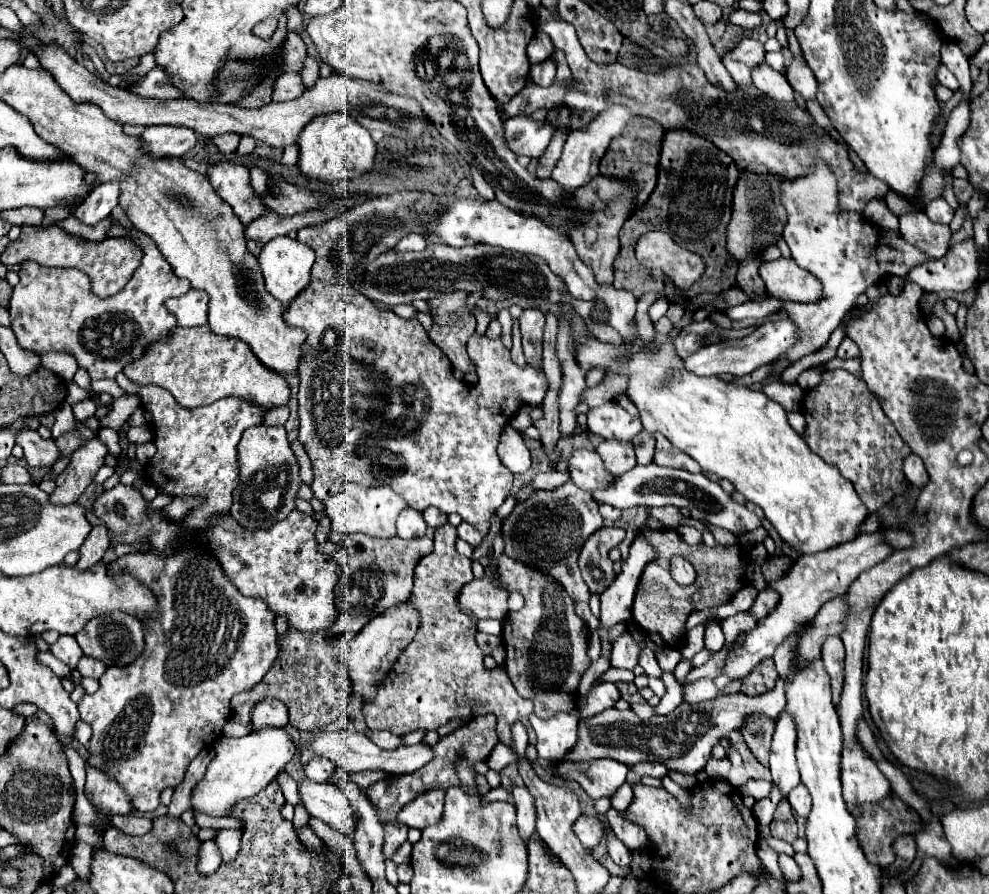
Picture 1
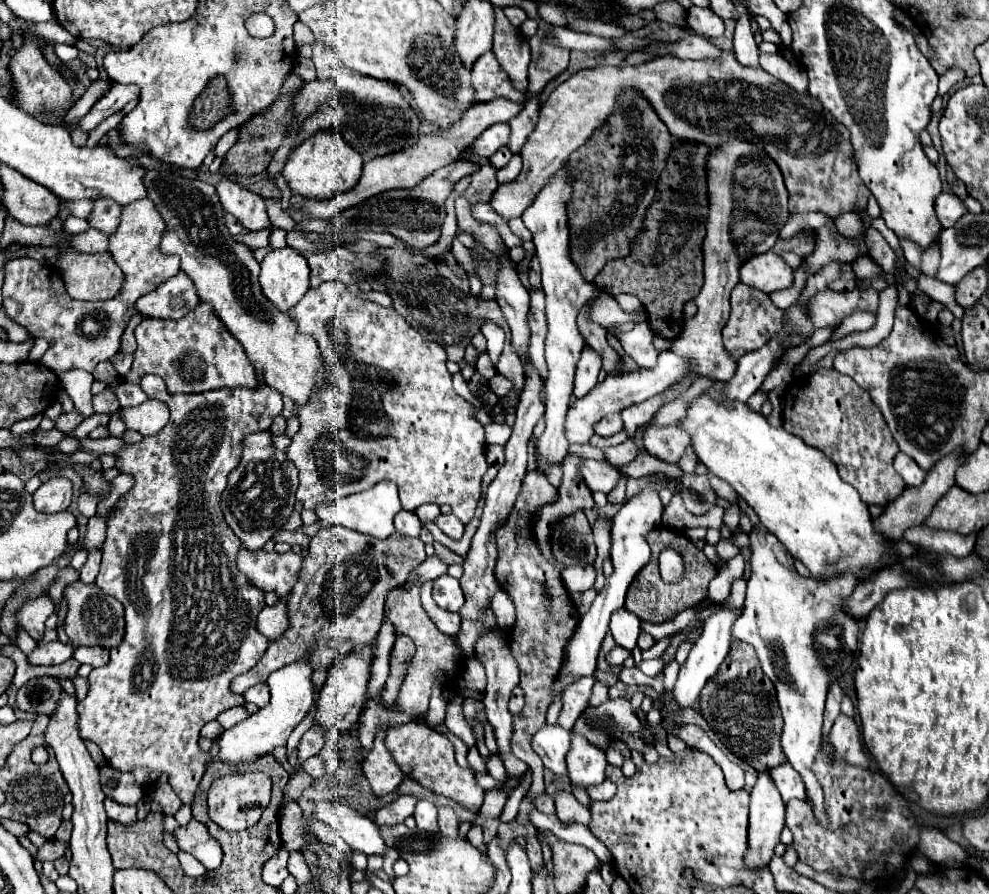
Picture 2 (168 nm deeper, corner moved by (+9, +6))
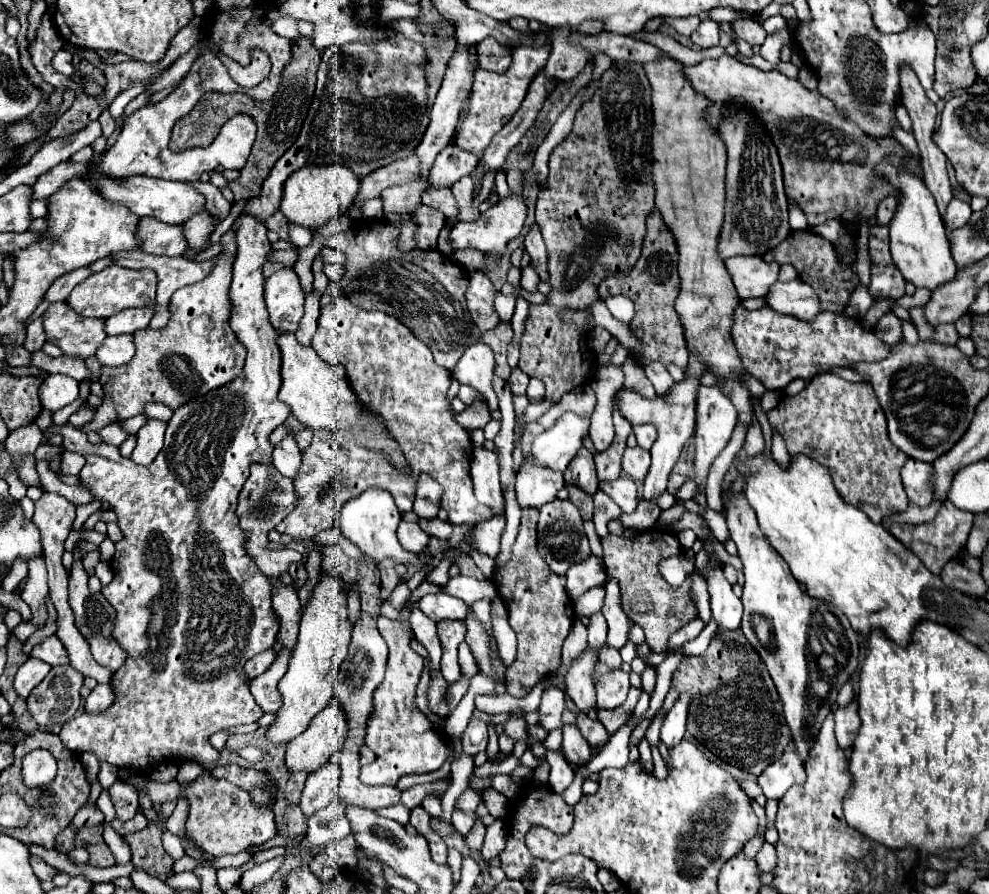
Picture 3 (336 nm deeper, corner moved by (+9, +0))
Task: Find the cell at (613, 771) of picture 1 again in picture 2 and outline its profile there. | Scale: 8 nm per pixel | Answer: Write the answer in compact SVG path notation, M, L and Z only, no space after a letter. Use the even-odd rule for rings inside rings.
M571 733L571 749L567 753L569 779L583 787L599 785L605 781L607 759L601 749L595 749L585 737Z

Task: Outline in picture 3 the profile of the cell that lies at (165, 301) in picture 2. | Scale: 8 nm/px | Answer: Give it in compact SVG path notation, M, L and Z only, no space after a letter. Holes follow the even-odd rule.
M157 305L119 311L119 315L113 315L111 319L105 321L105 331L107 335L121 335L121 333L135 333L137 329L145 329L153 319L155 309Z

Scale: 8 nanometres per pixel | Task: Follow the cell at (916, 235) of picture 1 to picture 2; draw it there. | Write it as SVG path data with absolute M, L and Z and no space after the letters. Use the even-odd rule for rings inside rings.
M901 241L901 247L903 247L903 251L905 251L905 259L907 259L907 263L911 265L911 267L915 267L915 269L919 269L919 263L921 263L921 249L919 247L915 247L911 241Z

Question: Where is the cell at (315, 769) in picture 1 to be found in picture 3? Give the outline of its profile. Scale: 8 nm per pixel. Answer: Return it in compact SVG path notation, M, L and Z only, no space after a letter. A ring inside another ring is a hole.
M331 757L329 763L307 775L299 803L299 807L307 817L311 817L317 809L327 807L327 803L335 799L335 791L339 789L339 779L341 779L341 771L339 771L339 763L335 763L335 757Z

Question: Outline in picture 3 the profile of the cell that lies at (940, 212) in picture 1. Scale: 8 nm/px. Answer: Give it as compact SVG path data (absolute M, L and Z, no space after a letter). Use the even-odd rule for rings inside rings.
M953 197L949 201L949 205L947 205L947 211L943 215L943 221L945 221L947 229L953 231L953 229L963 227L969 221L969 217L971 217L971 207L967 203L963 203L963 201L959 201L959 199Z

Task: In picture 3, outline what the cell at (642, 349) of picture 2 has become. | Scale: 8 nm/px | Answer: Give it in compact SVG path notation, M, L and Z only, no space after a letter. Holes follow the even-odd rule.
M651 361L651 363L647 363L643 369L645 369L647 379L653 383L657 395L667 395L667 391L671 389L671 383L675 383L675 381L673 381L671 375L667 373L665 365L659 363L659 361Z

